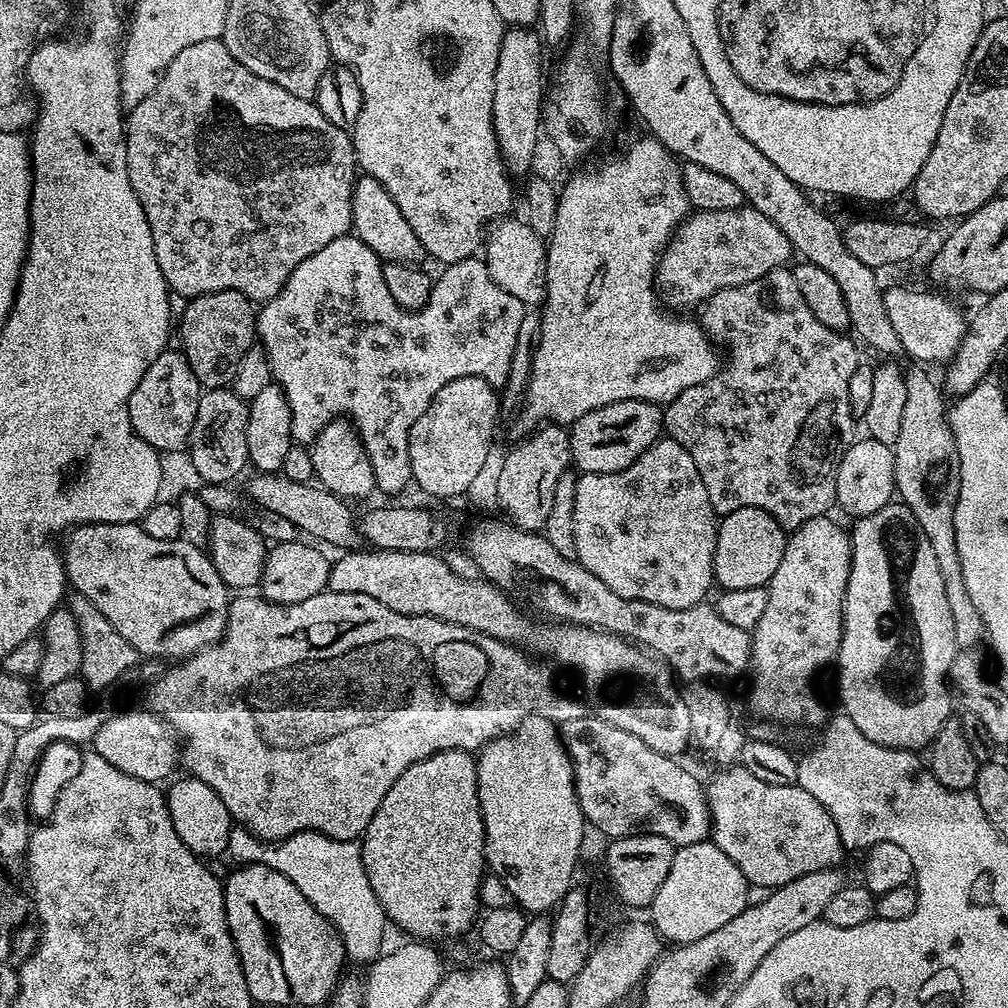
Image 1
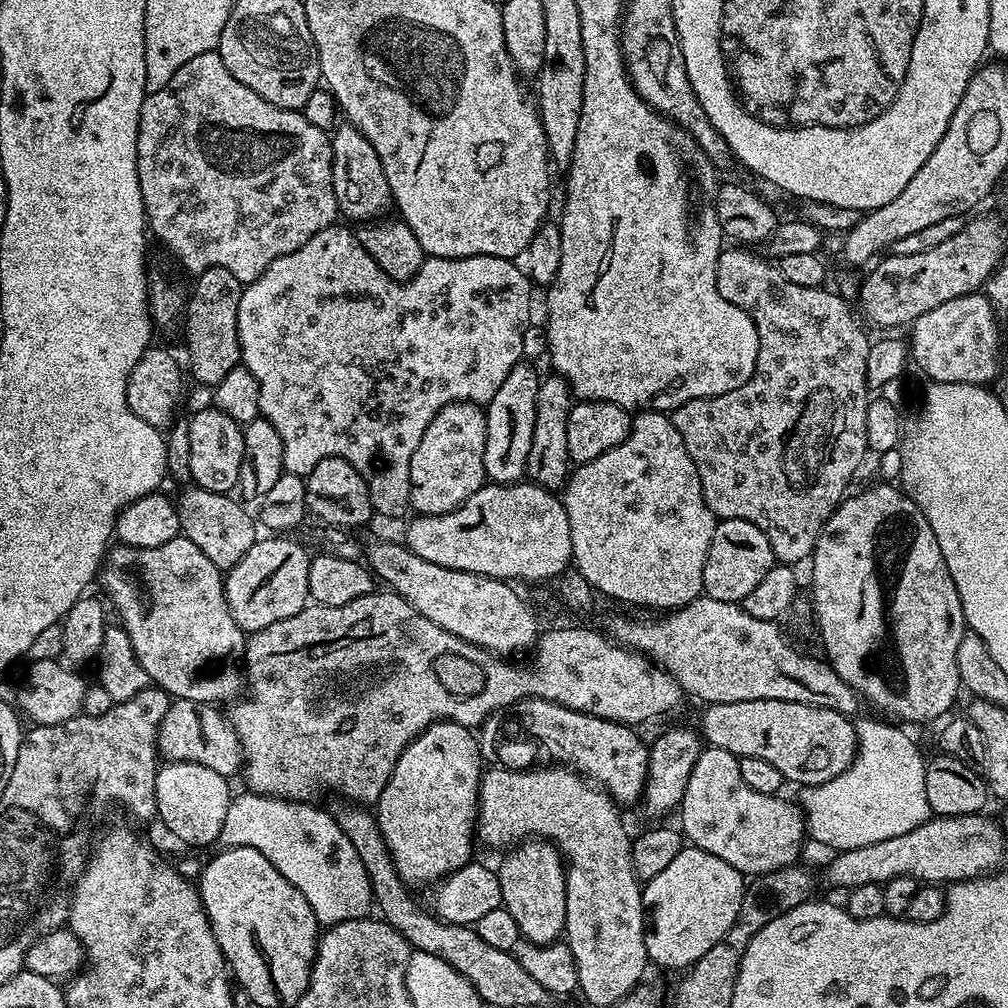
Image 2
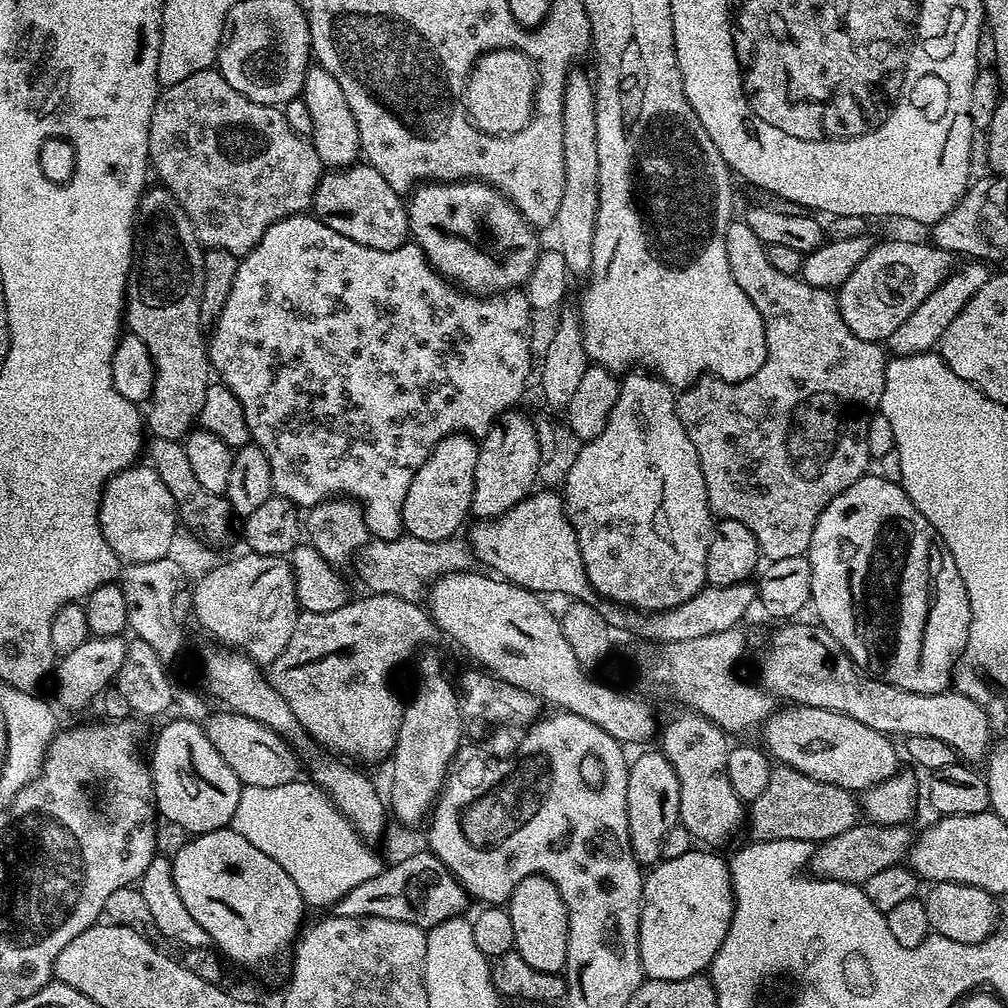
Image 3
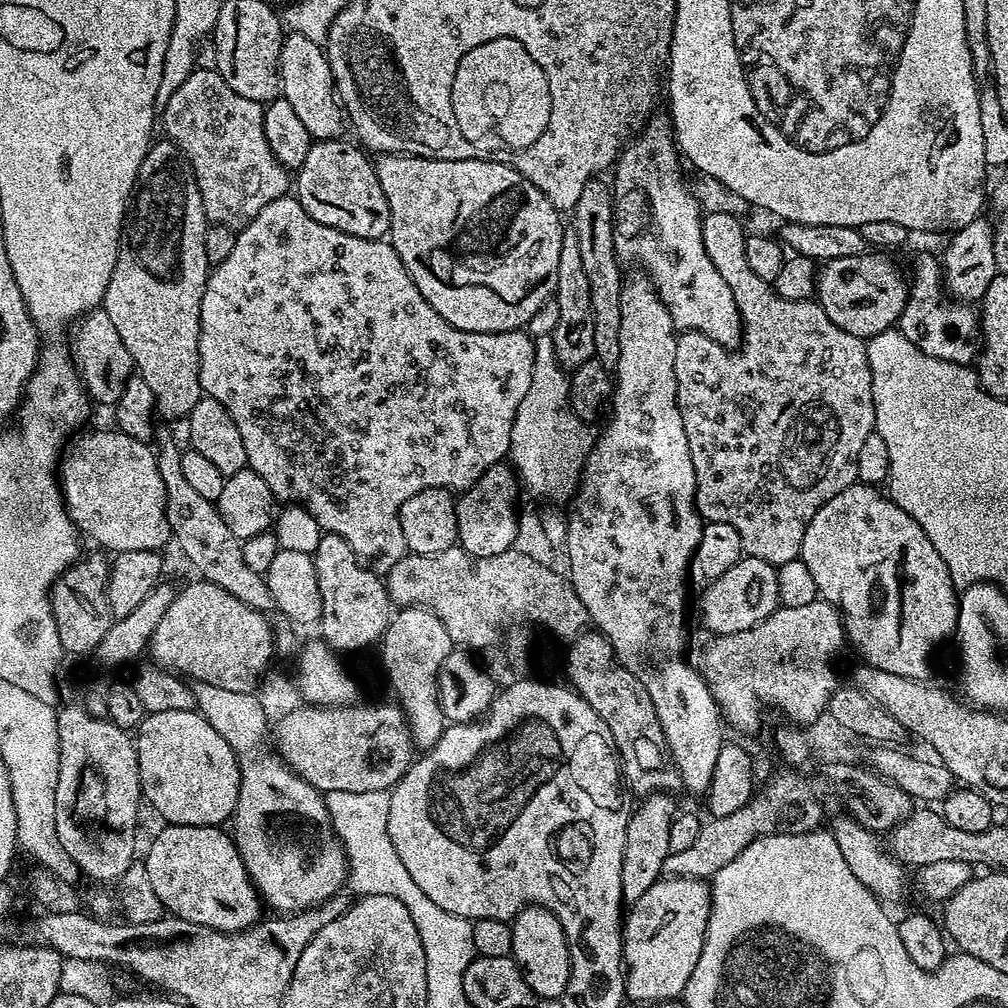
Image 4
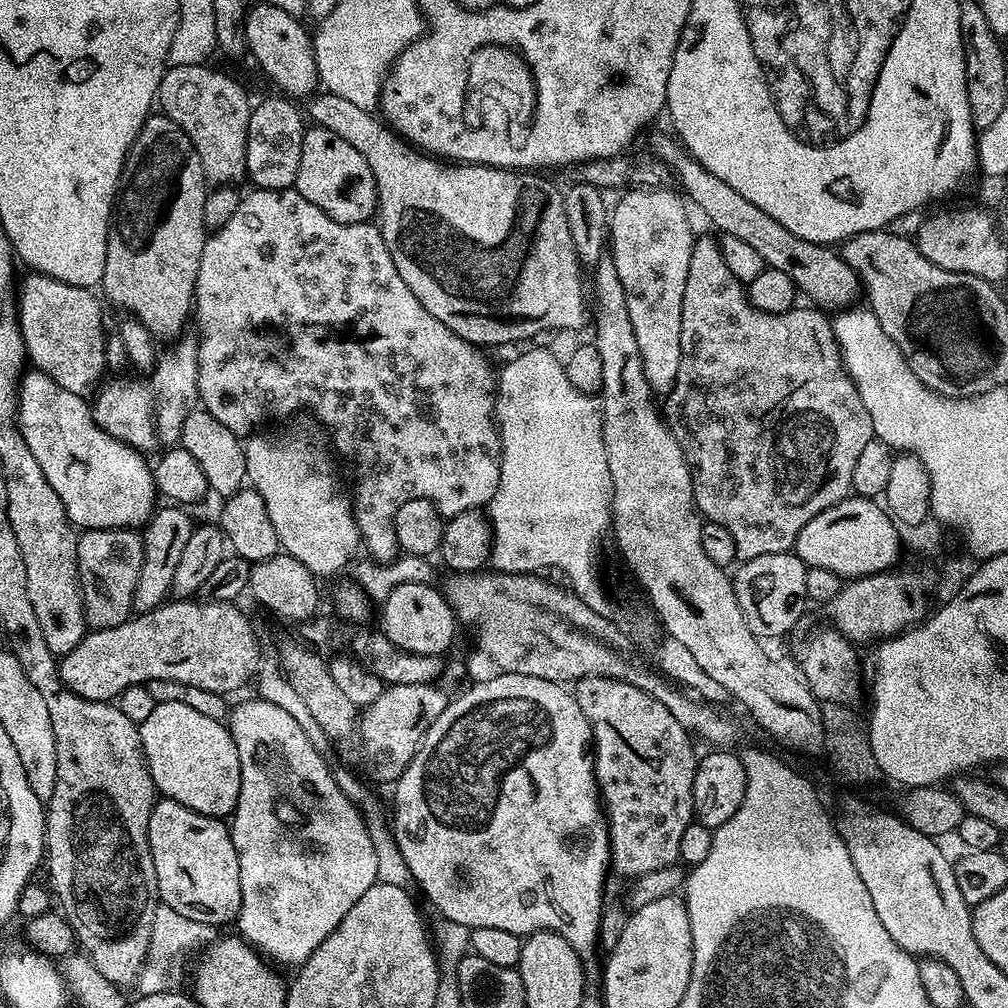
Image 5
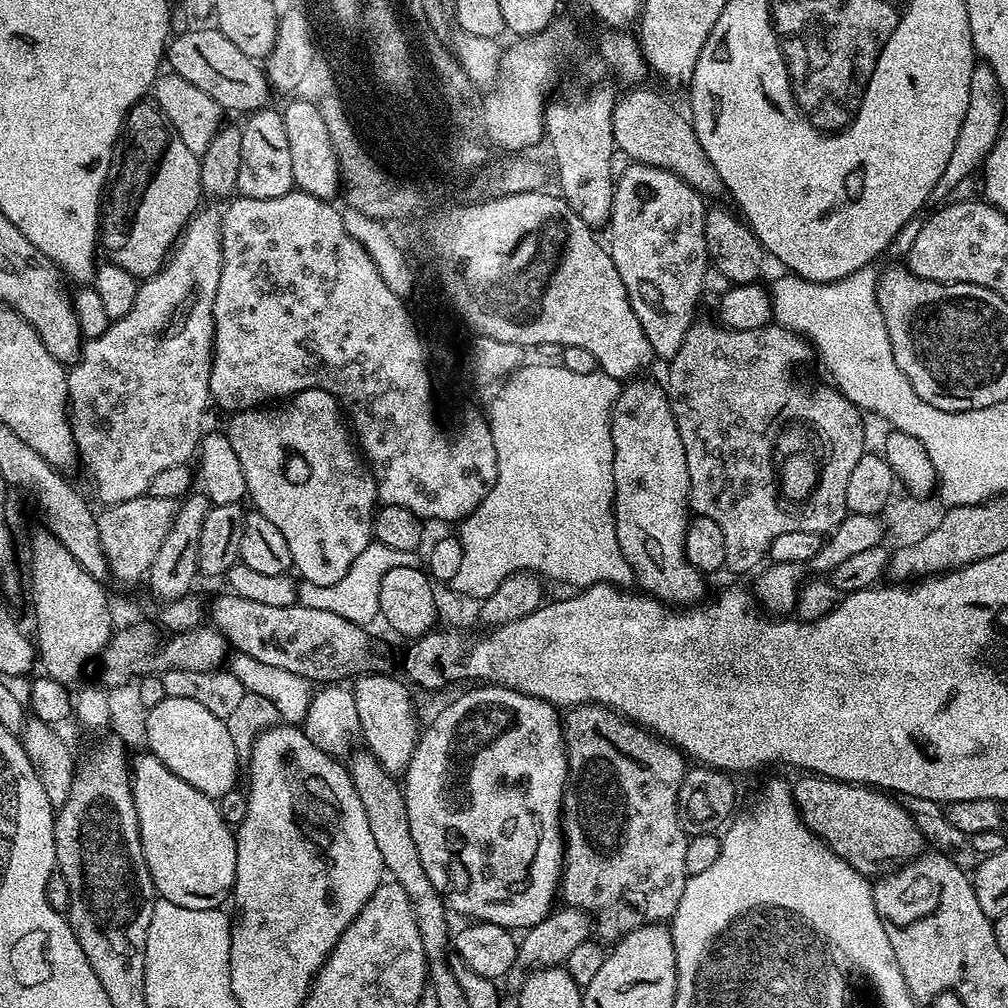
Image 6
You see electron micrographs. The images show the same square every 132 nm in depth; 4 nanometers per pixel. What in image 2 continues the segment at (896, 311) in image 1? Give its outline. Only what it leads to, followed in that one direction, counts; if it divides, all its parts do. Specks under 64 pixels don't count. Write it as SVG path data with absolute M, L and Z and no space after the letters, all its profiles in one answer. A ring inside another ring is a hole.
M983 291L971 292L962 298L950 298L934 310L926 310L922 318L910 325L910 356L932 382L979 384L988 386L998 375L1000 332L998 321Z

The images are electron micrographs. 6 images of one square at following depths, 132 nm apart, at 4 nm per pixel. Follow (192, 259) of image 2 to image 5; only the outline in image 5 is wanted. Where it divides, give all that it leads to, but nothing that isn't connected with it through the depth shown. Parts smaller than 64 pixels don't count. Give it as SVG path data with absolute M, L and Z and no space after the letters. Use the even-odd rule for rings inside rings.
M207 63L194 66L171 65L165 71L158 104L163 115L178 125L198 150L207 183L212 186L231 185L244 180L246 173L246 138L253 105L243 88L222 72L208 68Z

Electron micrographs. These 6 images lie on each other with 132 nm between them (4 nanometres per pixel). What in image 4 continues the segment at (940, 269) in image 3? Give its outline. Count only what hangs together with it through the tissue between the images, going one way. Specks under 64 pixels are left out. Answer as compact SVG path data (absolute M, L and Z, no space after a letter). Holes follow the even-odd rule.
M865 250L857 256L829 260L821 272L819 269L814 280L814 296L822 310L826 310L826 318L830 318L838 330L871 338L899 321L908 301L909 281L905 269L903 272L888 256L891 255L880 250Z

